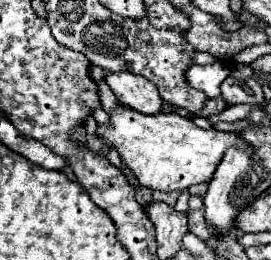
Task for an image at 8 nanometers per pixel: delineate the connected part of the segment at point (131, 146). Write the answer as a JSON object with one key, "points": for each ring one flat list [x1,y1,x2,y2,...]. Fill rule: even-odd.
{"points":[[129,107,111,113,109,125,99,125,97,131,109,145,115,145,121,161,135,171,141,185,159,191,183,191,197,183,211,181,223,153,227,149,251,149,239,133,217,129,199,129,191,119,175,113,143,115]]}

